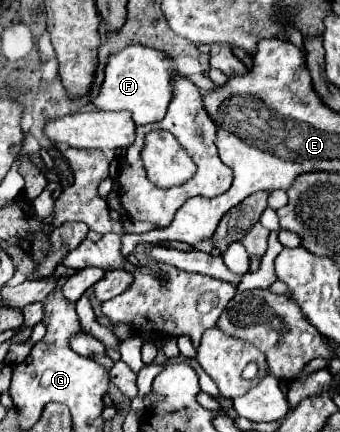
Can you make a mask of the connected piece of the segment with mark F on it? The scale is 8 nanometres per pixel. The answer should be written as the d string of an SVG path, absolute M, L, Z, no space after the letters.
M129 45L123 51L109 55L105 65L105 79L99 87L99 93L89 103L99 111L129 111L135 125L161 121L171 101L171 75L173 69L165 53L151 47Z

